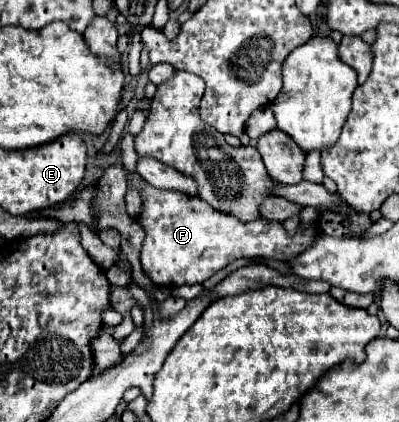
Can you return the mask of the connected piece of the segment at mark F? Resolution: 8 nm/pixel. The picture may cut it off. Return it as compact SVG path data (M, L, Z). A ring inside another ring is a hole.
M130 173L128 187L140 189L144 197L144 211L140 215L140 223L146 231L146 239L142 243L140 259L142 269L158 287L202 283L236 259L248 259L258 255L272 257L278 261L284 257L292 259L304 249L308 249L320 235L318 225L312 225L308 229L298 227L294 235L288 235L280 221L256 219L252 223L244 223L234 215L224 215L216 211L200 197L186 197L178 191L156 189L136 173Z

